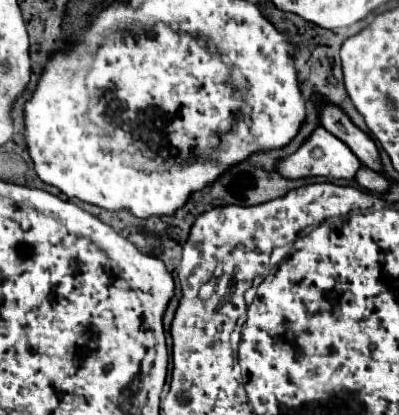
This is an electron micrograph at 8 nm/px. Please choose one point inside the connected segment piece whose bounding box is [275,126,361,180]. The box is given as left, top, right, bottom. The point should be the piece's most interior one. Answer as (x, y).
(322, 154)

